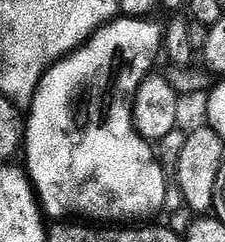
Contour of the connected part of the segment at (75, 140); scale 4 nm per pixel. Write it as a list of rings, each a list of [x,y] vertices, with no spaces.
[[[115,18],[108,24],[102,25],[81,48],[74,49],[69,56],[62,57],[42,75],[38,84],[38,91],[29,105],[26,120],[26,134],[24,137],[24,157],[26,156],[25,171],[37,195],[39,205],[51,221],[66,222],[71,218],[81,218],[86,222],[142,222],[145,216],[154,216],[166,204],[166,176],[162,173],[162,164],[154,157],[151,141],[146,140],[134,129],[134,96],[142,81],[151,75],[154,59],[158,52],[163,51],[164,28],[157,24],[154,18]]]

